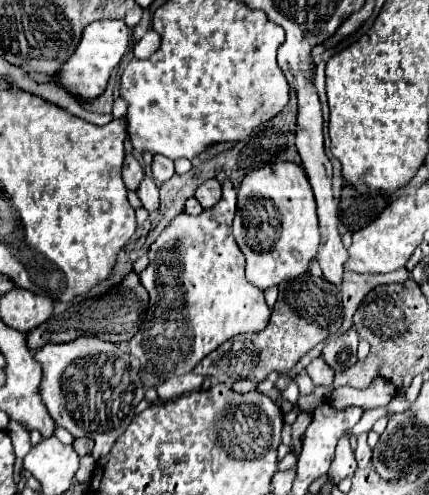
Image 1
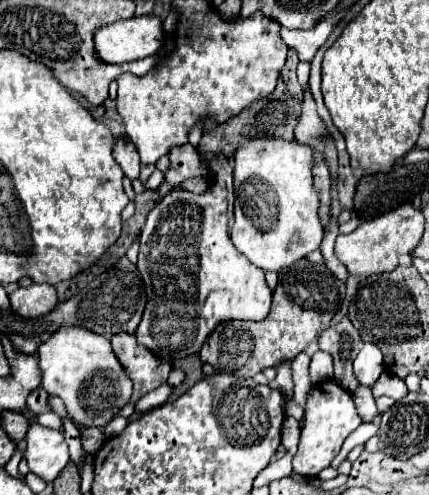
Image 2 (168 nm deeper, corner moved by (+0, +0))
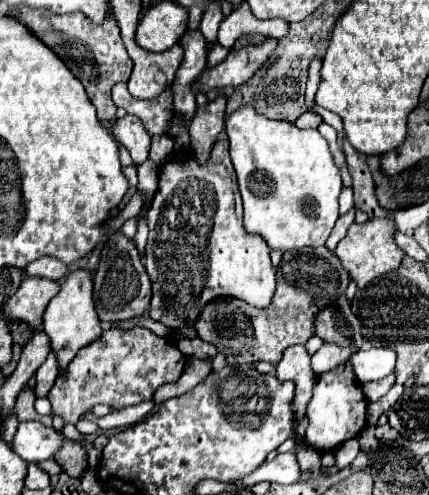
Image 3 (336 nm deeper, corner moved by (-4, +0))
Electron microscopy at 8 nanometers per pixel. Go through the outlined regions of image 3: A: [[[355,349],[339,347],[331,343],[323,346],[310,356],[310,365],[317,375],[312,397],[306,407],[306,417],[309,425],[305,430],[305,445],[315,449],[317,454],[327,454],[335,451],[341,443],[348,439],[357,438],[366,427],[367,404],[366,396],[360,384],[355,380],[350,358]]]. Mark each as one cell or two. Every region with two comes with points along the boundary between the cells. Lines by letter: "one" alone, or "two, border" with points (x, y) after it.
A: two, border (349, 360), (344, 360), (331, 370), (322, 372), (317, 376)

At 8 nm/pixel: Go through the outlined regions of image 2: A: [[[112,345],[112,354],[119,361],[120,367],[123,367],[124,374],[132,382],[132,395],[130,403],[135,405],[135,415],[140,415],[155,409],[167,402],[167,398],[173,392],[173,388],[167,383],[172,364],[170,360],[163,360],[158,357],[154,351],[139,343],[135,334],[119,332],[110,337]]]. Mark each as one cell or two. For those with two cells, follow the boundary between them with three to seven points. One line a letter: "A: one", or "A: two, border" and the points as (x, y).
A: two, border (166, 382), (147, 392), (136, 404)

